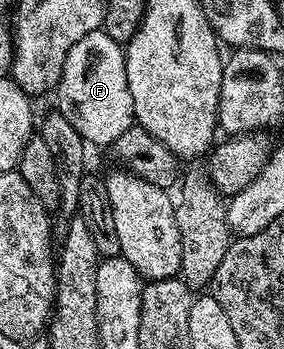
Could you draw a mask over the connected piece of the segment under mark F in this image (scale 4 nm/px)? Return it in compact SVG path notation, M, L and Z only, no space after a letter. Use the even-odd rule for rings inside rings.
M102 29L82 37L65 57L64 71L57 86L57 109L81 133L84 144L113 145L125 129L136 126L133 97L125 73L124 44L113 41Z

